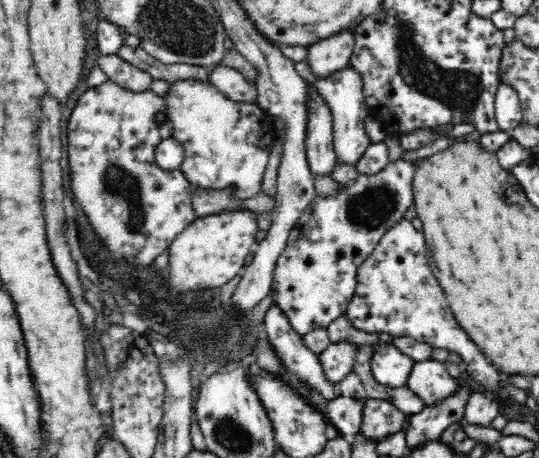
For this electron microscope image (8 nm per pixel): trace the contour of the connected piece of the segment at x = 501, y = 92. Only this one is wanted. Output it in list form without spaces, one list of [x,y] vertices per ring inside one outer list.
[[[501,82],[496,90],[495,119],[498,129],[509,133],[523,122],[523,112],[517,92]]]

